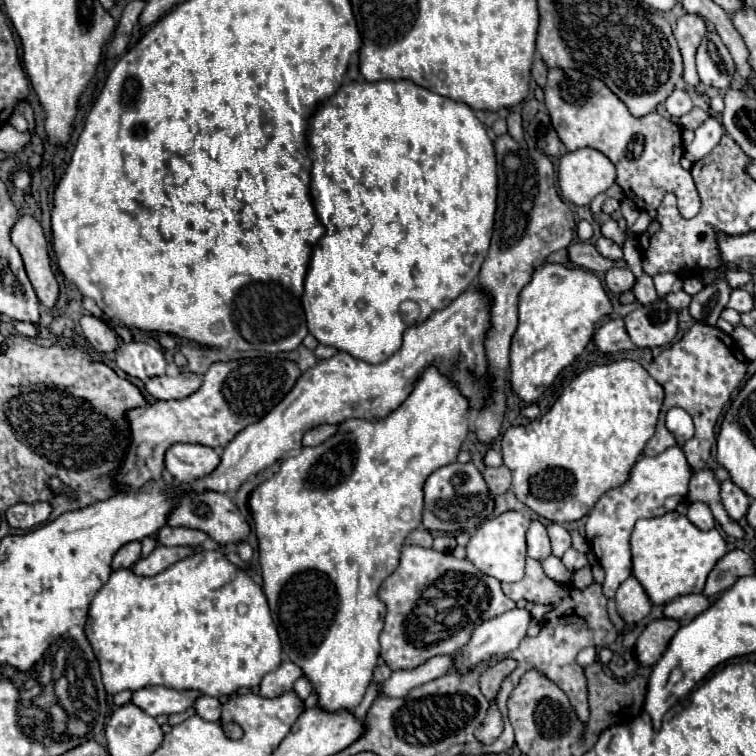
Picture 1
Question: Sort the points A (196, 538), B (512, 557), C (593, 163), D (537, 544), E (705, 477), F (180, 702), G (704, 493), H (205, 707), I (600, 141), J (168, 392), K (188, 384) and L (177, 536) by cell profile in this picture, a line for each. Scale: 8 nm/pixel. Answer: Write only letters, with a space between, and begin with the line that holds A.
A L
B
C
D
E G
F
H
I
J K

